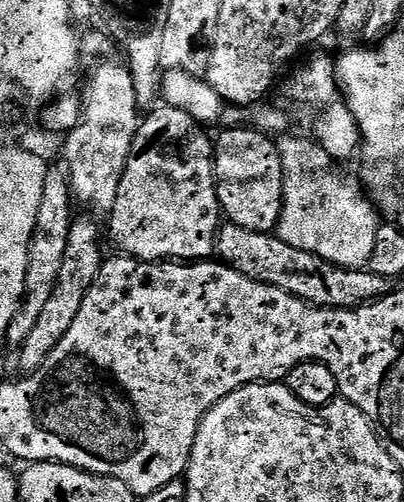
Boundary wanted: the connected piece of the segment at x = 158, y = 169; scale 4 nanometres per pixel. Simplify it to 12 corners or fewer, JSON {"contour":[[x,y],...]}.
{"contour":[[163,105],[139,125],[110,234],[123,255],[210,260],[212,138]]}

